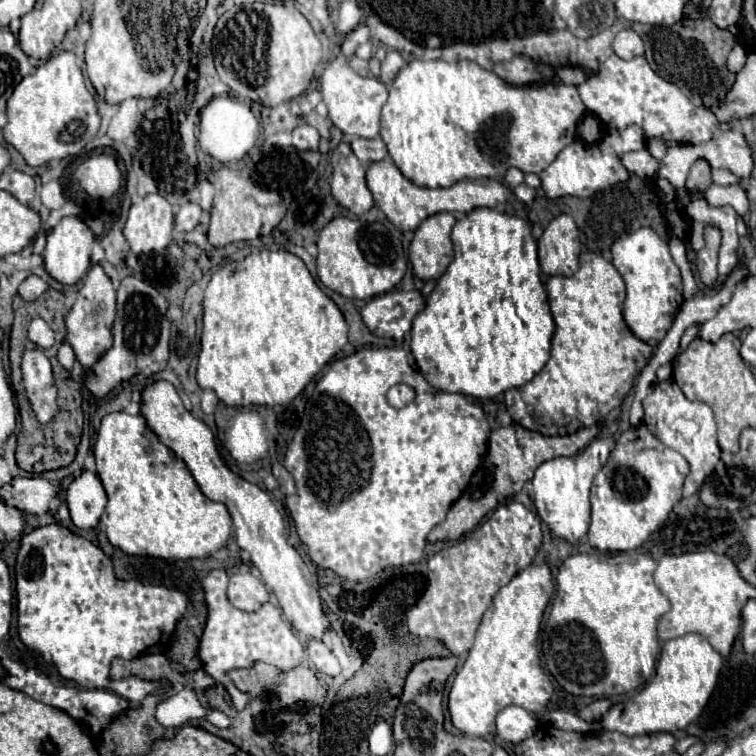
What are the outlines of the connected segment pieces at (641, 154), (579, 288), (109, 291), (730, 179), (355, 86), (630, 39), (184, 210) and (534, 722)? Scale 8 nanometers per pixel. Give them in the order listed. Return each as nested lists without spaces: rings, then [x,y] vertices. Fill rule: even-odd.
[[[640,149],[640,151],[630,151],[626,155],[620,157],[622,165],[630,171],[636,173],[638,177],[646,177],[646,179],[654,179],[654,171],[658,169],[658,161],[656,159],[648,159],[648,151]]]
[[[581,253],[580,269],[572,277],[550,277],[546,289],[556,323],[552,355],[530,383],[506,391],[506,409],[514,423],[524,429],[542,435],[568,435],[597,422],[579,414],[580,397],[590,397],[594,400],[590,403],[598,403],[602,415],[620,407],[630,393],[636,375],[646,367],[652,347],[634,337],[624,323],[624,281],[616,267],[600,253]]]
[[[94,265],[84,277],[84,283],[78,291],[78,299],[66,317],[66,329],[68,329],[66,339],[74,349],[82,369],[86,371],[92,369],[92,365],[112,347],[110,327],[114,323],[114,313],[116,313],[116,291],[112,287],[112,281],[108,279],[108,275],[100,265]]]
[[[712,169],[712,183],[716,185],[738,185],[740,183],[740,177],[736,177],[734,173],[726,171],[726,169]]]
[[[360,25],[356,27],[352,33],[346,35],[346,39],[342,41],[340,53],[328,63],[326,71],[320,77],[320,93],[322,99],[328,107],[328,115],[332,119],[332,123],[346,135],[352,137],[376,137],[378,129],[380,129],[380,109],[388,99],[388,91],[384,87],[384,83],[376,77],[360,77],[356,71],[352,71],[350,67],[350,57],[354,55],[356,47],[360,43],[368,41],[368,27]]]
[[[624,29],[614,37],[614,53],[622,59],[632,59],[638,55],[644,55],[644,43],[640,35],[634,29]]]
[[[186,203],[176,211],[176,223],[174,229],[180,233],[192,231],[198,223],[200,223],[200,215],[202,215],[202,207],[198,203]]]
[[[518,705],[502,709],[496,717],[496,735],[506,743],[520,743],[532,737],[538,729],[538,719]]]

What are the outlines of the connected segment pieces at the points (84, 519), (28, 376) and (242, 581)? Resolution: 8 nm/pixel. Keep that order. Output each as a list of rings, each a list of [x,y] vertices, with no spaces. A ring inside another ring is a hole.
[[[82,471],[82,475],[68,487],[66,503],[78,529],[94,529],[106,507],[106,493],[100,479],[90,471]]]
[[[40,349],[26,351],[22,357],[22,383],[40,425],[46,425],[58,415],[57,388],[52,366]]]
[[[234,573],[228,585],[228,599],[242,611],[256,611],[268,601],[268,591],[252,573]]]

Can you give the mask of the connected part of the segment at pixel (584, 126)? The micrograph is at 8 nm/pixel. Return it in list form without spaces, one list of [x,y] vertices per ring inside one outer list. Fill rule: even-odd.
[[[586,115],[582,121],[580,121],[580,135],[586,143],[596,143],[602,139],[602,125],[600,125],[600,119],[594,119],[594,115]]]

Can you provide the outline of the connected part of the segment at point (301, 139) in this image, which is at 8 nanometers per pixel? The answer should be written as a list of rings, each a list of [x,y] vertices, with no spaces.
[[[300,123],[294,131],[292,131],[292,145],[296,149],[302,149],[302,151],[314,151],[318,149],[318,141],[320,141],[320,135],[314,127],[306,125],[306,123]]]

